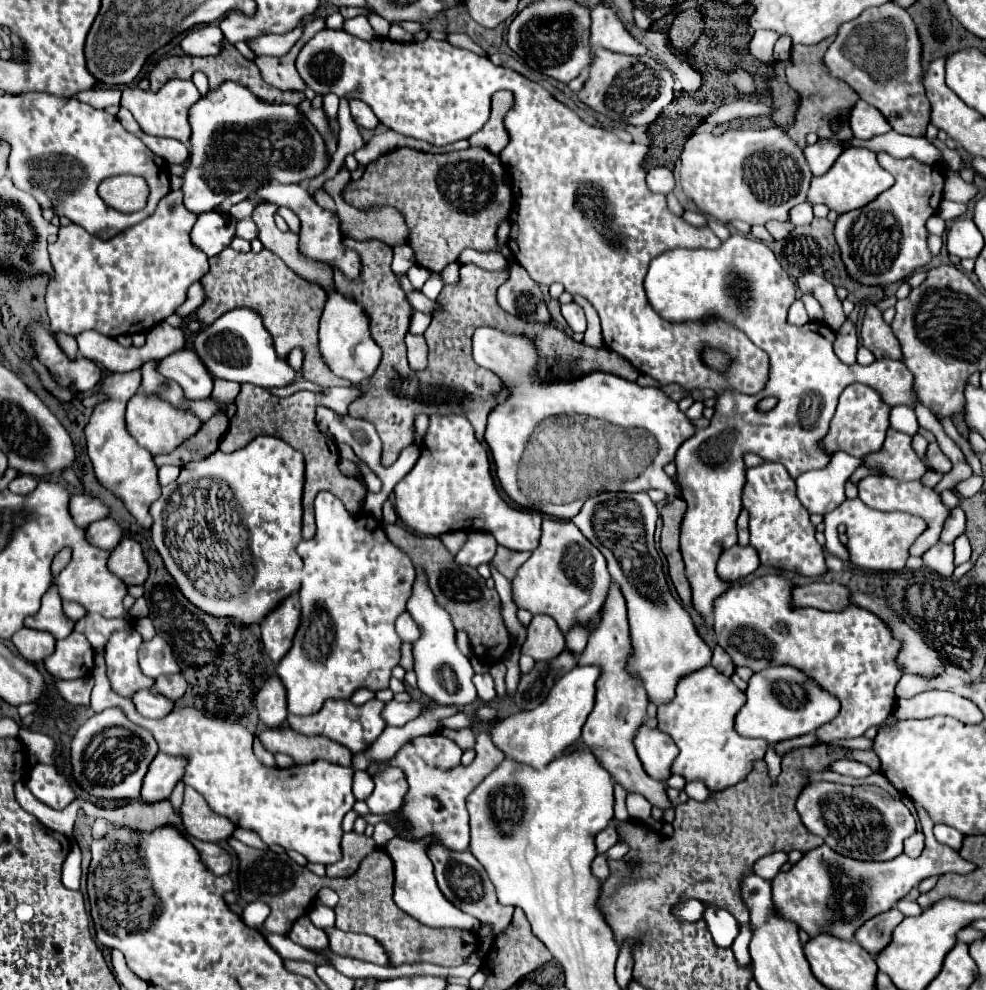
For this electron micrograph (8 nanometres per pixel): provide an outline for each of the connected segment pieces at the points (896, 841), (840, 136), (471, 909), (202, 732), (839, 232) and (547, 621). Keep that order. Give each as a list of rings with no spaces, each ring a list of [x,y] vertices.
[[[810,783],[796,799],[796,809],[804,827],[822,837],[824,843],[856,861],[890,861],[902,853],[902,843],[916,833],[916,819],[908,807],[890,797],[882,787],[850,787],[838,783]]]
[[[828,37],[812,47],[794,45],[790,51],[792,65],[786,69],[786,79],[788,79],[788,85],[796,89],[800,95],[800,107],[796,111],[794,125],[788,129],[788,135],[794,139],[794,143],[800,149],[806,147],[806,135],[810,131],[814,131],[820,139],[834,139],[834,141],[852,139],[852,131],[848,127],[848,113],[852,105],[858,101],[858,95],[848,85],[844,85],[844,81],[840,83],[838,79],[830,77],[822,65],[822,57],[832,41],[834,37]]]
[[[432,847],[428,851],[428,857],[432,859],[434,863],[434,875],[436,875],[436,881],[438,881],[438,887],[440,891],[444,893],[444,897],[456,905],[460,911],[476,917],[482,925],[488,925],[492,929],[492,937],[478,937],[482,941],[482,949],[480,951],[488,951],[494,943],[494,939],[504,933],[508,929],[508,925],[512,923],[512,913],[514,913],[514,907],[504,907],[498,903],[496,899],[496,893],[494,893],[494,885],[492,881],[488,879],[484,867],[476,861],[476,857],[472,857],[470,851],[464,851],[464,853],[450,853],[448,849],[444,847]]]
[[[102,651],[96,652],[100,657],[92,669],[92,709],[96,713],[106,707],[118,707],[132,723],[154,735],[162,753],[186,757],[184,783],[202,794],[216,813],[228,817],[234,825],[255,831],[269,847],[280,845],[286,851],[294,849],[310,863],[328,865],[340,859],[340,837],[344,833],[340,823],[356,801],[352,795],[352,769],[328,761],[314,761],[290,769],[264,767],[252,751],[254,735],[244,725],[210,719],[196,709],[174,709],[162,719],[144,719],[136,713],[128,697],[120,697],[112,691],[102,654]]]
[[[878,153],[878,163],[894,175],[896,183],[872,203],[838,215],[834,225],[834,237],[848,275],[860,285],[870,287],[886,287],[904,281],[930,261],[926,219],[938,213],[944,187],[942,169],[938,171],[938,165],[924,165],[916,159],[894,159],[888,153]]]
[[[534,615],[526,639],[520,645],[522,655],[530,655],[534,661],[550,661],[566,649],[564,635],[560,633],[556,621],[546,615]]]

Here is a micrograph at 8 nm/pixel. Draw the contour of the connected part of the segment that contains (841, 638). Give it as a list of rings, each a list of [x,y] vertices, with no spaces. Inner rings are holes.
[[[780,575],[756,577],[752,583],[730,587],[714,601],[714,631],[718,643],[728,651],[734,665],[750,667],[752,671],[762,671],[764,667],[790,665],[810,679],[814,679],[824,691],[840,701],[840,713],[826,725],[816,729],[820,741],[850,739],[864,735],[866,729],[878,727],[888,719],[894,707],[894,685],[900,679],[896,667],[896,655],[900,651],[900,641],[888,633],[884,621],[874,613],[858,607],[846,607],[836,613],[826,613],[818,609],[790,609],[790,589],[792,585]]]

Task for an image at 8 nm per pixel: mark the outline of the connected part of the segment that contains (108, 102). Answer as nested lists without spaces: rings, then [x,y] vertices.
[[[95,87],[75,95],[79,101],[99,110],[104,110],[112,105],[120,105],[121,96],[122,92],[114,87]]]

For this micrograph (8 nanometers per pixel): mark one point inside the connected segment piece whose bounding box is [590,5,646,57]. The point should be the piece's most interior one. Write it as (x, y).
(607, 32)

